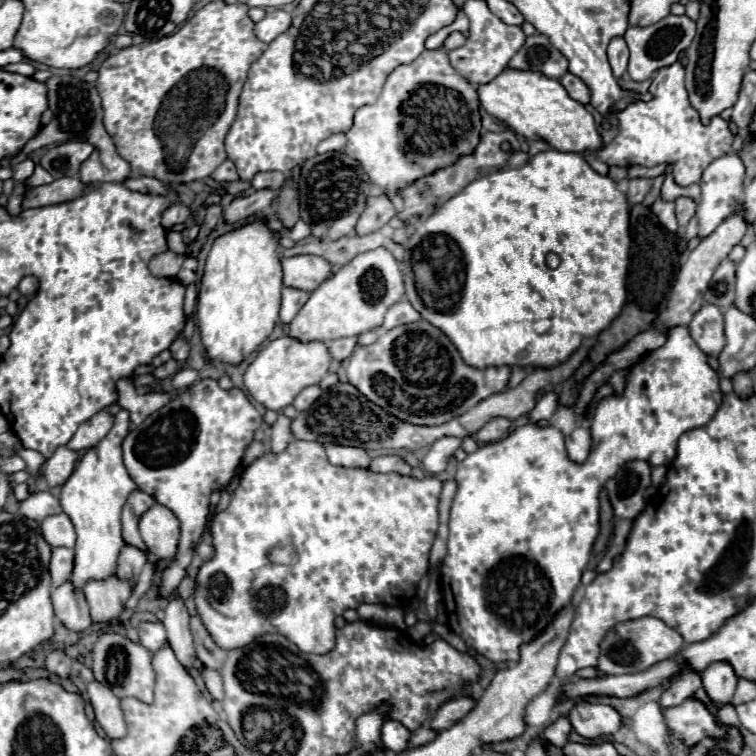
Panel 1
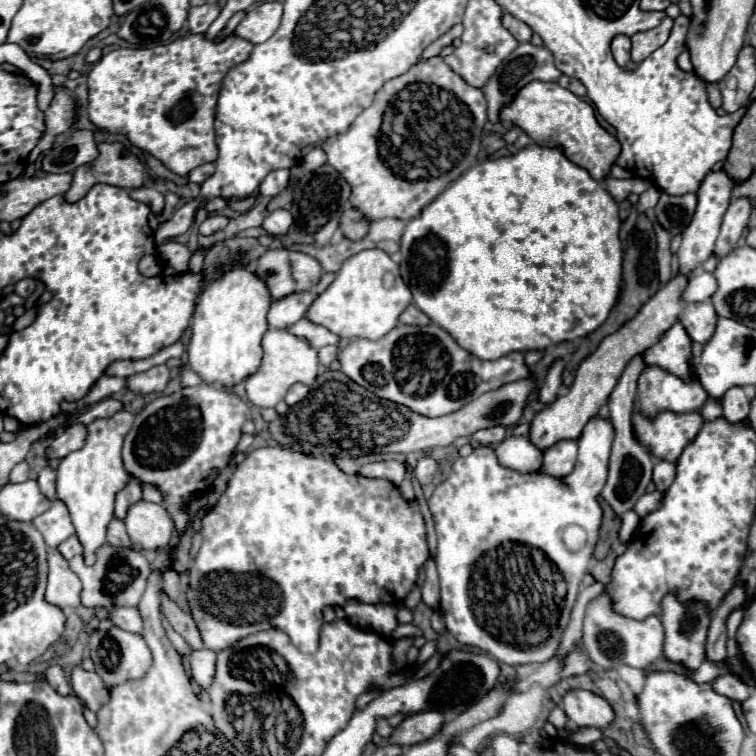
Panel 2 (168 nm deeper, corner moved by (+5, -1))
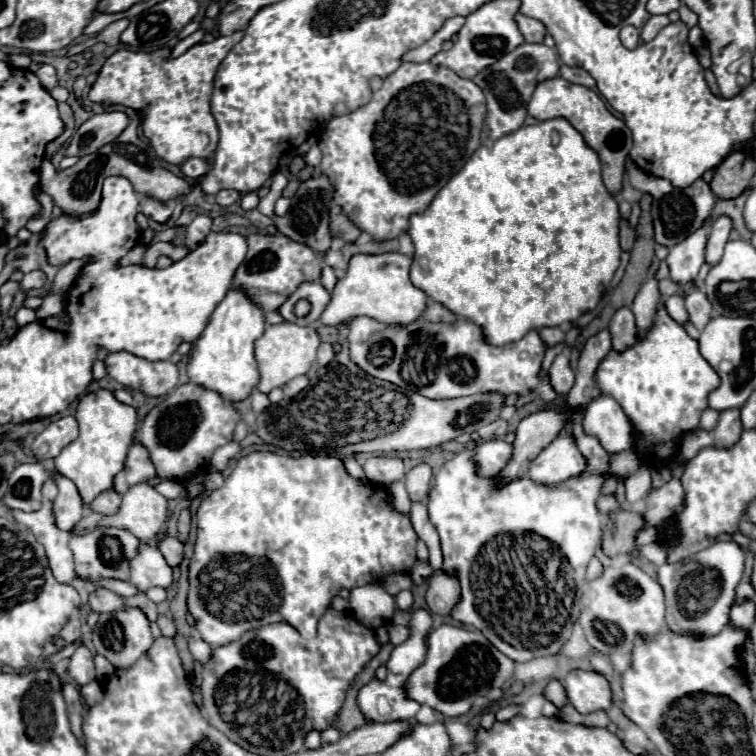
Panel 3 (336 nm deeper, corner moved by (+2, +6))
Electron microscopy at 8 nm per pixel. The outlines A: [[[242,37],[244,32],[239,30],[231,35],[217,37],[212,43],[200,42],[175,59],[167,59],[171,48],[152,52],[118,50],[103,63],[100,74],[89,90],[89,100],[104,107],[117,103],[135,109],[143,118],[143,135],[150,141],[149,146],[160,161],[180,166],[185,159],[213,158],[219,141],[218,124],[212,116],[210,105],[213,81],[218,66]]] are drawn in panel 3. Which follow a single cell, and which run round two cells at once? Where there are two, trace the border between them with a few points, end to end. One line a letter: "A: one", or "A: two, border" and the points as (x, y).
A: one

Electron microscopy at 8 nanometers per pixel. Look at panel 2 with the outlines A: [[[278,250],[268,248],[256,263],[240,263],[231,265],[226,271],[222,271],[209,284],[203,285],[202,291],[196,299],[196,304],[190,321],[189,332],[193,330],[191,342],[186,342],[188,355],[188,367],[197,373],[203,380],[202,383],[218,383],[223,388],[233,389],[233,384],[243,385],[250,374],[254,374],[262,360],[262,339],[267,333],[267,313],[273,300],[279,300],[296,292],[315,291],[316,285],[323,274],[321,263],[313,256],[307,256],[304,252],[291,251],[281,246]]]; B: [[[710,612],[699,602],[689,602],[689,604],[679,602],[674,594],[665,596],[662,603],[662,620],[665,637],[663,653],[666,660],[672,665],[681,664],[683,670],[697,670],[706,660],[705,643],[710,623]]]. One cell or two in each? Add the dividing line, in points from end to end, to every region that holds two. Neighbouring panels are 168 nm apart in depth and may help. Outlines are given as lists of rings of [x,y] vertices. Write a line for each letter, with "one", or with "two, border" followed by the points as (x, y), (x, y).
A: two, border (251, 266), (250, 268), (265, 283), (273, 299)
B: one

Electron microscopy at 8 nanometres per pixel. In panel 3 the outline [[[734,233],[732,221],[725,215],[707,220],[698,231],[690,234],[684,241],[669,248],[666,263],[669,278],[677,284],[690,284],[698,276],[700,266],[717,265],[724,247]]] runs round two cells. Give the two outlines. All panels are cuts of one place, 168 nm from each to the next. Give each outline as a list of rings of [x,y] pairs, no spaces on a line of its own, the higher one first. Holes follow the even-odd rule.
[[[725,215],[713,220],[708,231],[708,242],[706,242],[705,264],[709,267],[717,265],[722,257],[724,247],[734,233],[732,221]]]
[[[707,220],[698,231],[669,248],[665,261],[671,281],[677,284],[690,284],[698,276],[700,266],[705,264],[706,242],[712,223],[713,220]]]

